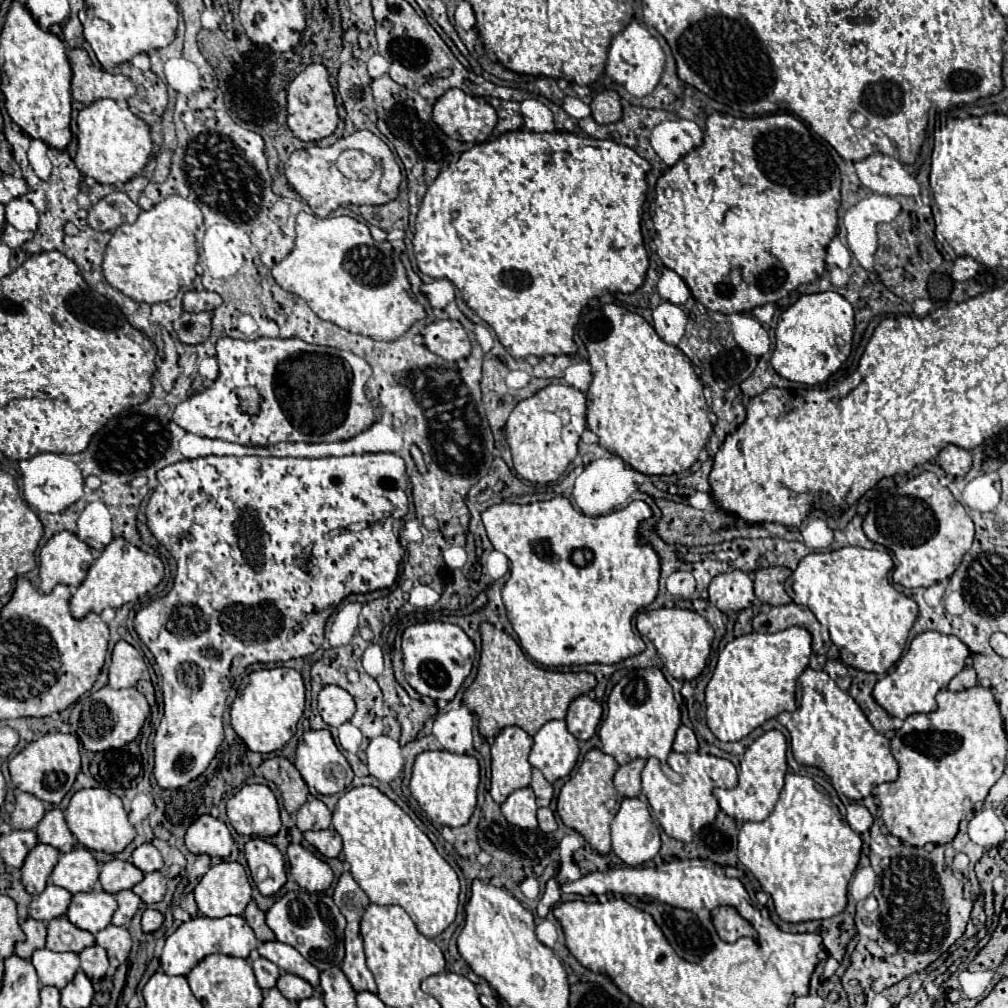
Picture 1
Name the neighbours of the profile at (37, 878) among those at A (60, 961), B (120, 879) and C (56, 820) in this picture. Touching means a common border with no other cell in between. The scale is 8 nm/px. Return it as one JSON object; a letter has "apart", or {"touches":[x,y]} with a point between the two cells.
{"A":"apart","B":"apart","C":{"touches":[50,846]}}

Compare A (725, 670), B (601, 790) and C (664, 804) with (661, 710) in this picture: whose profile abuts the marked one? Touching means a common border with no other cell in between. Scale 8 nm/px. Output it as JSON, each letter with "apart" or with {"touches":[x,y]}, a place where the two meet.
{"A":"apart","B":{"touches":[610,756]},"C":{"touches":[659,762]}}

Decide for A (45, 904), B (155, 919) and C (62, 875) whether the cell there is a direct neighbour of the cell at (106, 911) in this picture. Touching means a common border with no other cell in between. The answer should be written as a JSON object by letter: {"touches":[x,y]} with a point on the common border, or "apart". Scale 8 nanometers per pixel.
{"A":{"touches":[68,905]},"B":"apart","C":{"touches":[84,891]}}

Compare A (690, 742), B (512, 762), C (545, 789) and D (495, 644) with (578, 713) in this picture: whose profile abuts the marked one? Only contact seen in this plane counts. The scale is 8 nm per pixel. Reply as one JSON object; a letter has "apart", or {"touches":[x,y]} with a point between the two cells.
{"A":"apart","B":"apart","C":"apart","D":{"touches":[572,701]}}

